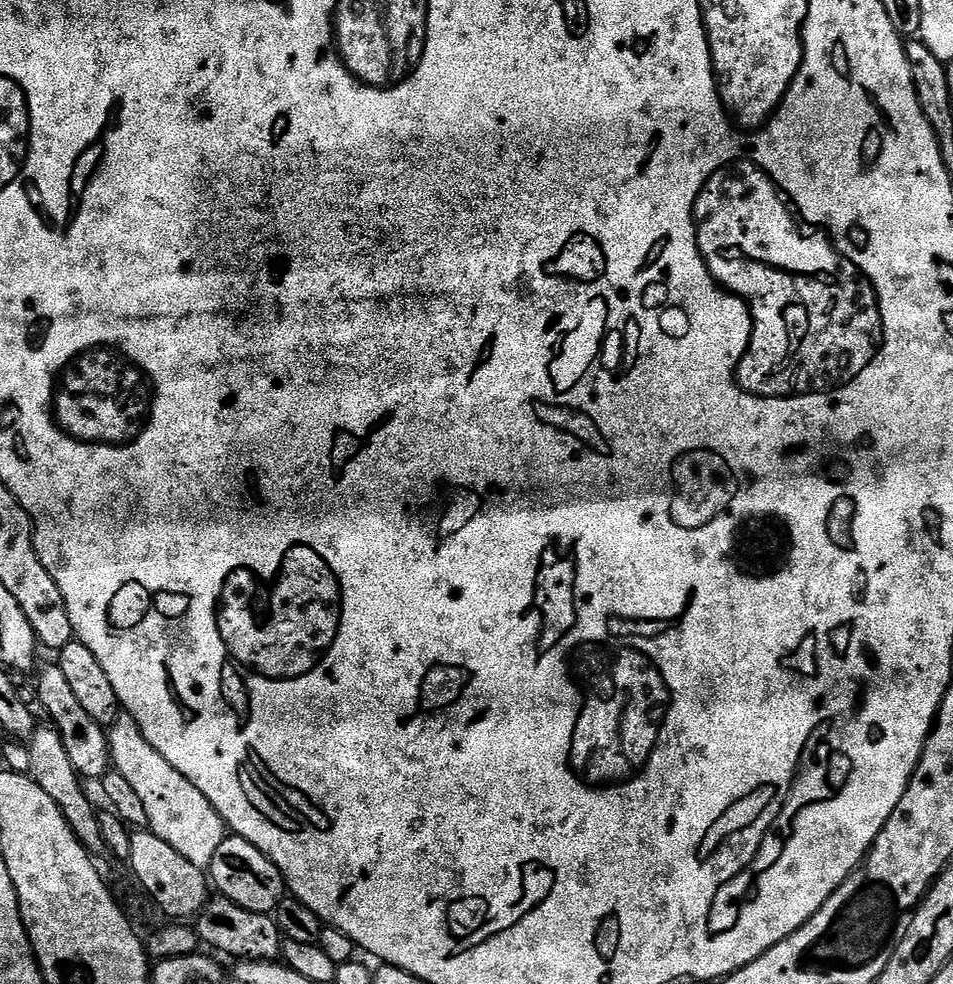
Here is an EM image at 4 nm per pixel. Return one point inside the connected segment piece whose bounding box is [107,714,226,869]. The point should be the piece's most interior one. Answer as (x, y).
(177, 812)

